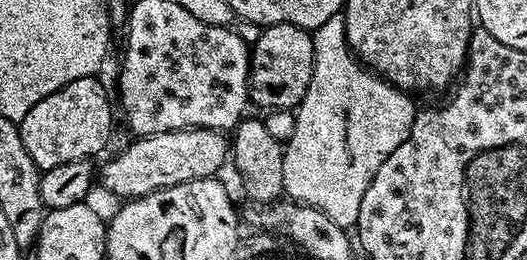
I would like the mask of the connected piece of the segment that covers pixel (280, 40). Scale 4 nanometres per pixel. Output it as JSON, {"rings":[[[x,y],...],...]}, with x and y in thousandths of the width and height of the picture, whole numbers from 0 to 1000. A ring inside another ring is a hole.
{"rings":[[[526,88],[499,112],[495,150],[474,177],[476,273],[469,288],[469,369],[478,408],[493,404],[499,427],[558,423],[571,396],[579,350],[586,350],[586,304],[594,304],[594,150],[590,127],[562,96]]]}

